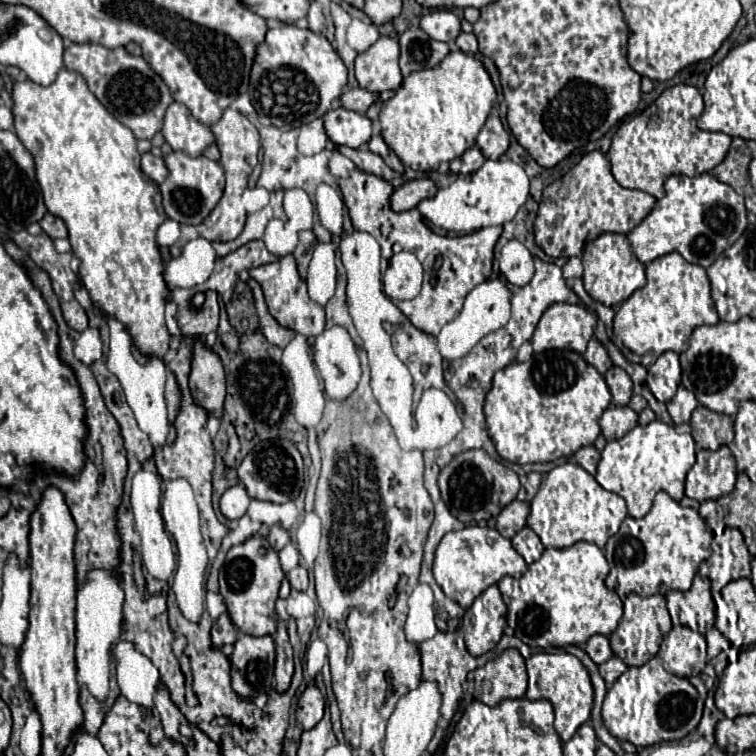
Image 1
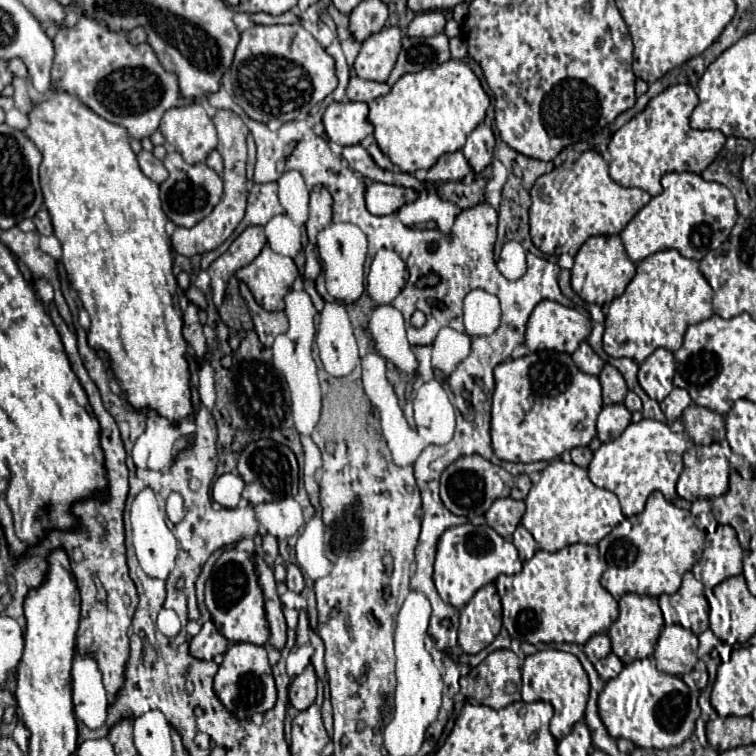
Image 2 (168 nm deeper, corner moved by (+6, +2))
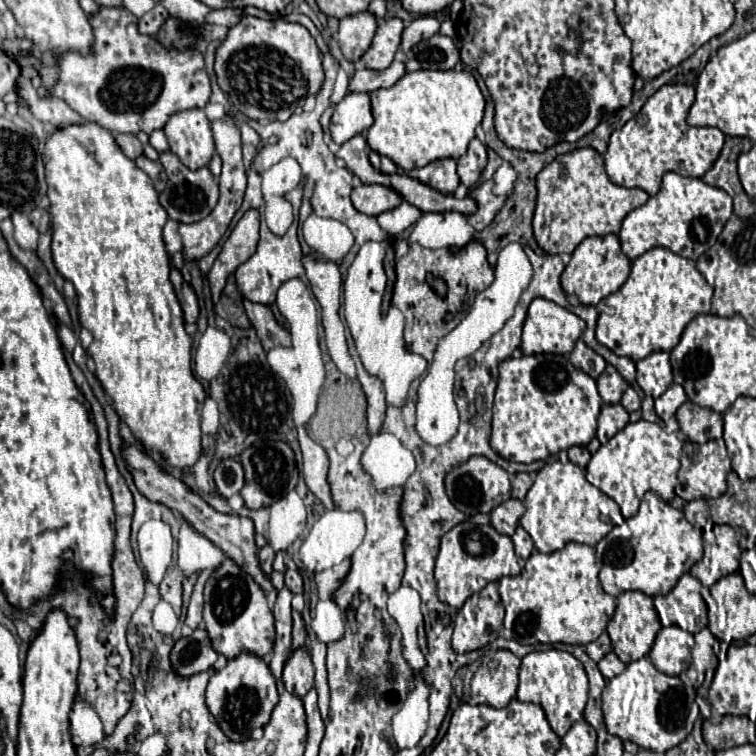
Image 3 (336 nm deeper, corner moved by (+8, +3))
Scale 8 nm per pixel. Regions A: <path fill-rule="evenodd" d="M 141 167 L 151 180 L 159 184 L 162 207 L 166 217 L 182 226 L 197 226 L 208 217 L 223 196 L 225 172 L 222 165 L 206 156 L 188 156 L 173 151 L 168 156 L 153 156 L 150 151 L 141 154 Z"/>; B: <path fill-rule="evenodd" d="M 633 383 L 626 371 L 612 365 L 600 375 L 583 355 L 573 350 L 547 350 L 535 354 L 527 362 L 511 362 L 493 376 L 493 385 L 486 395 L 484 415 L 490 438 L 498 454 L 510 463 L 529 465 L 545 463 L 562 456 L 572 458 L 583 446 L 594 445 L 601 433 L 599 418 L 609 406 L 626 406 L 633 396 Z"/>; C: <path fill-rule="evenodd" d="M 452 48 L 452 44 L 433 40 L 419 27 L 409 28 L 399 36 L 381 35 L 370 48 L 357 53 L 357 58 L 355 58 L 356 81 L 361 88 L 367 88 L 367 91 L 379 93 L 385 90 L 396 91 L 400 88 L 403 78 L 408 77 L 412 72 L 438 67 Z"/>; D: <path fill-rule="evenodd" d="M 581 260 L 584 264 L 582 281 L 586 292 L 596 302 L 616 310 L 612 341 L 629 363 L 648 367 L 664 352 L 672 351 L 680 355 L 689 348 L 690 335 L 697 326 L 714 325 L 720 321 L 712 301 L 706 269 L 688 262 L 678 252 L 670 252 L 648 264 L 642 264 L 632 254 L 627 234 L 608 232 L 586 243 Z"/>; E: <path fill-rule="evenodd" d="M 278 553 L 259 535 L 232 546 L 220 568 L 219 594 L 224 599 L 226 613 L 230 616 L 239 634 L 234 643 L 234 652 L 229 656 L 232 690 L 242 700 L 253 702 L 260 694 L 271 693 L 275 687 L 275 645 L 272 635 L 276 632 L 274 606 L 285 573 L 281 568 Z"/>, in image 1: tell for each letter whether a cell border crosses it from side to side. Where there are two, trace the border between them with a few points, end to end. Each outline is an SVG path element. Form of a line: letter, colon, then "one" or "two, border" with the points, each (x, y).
A: two, border (164, 157), (163, 162), (168, 172), (161, 184)
B: two, border (603, 375), (602, 377), (609, 390), (612, 403)
C: two, border (398, 36), (400, 50), (398, 65), (403, 77)
D: two, border (645, 264), (645, 284), (636, 289), (615, 309)
E: two, border (239, 633), (255, 635), (271, 635)

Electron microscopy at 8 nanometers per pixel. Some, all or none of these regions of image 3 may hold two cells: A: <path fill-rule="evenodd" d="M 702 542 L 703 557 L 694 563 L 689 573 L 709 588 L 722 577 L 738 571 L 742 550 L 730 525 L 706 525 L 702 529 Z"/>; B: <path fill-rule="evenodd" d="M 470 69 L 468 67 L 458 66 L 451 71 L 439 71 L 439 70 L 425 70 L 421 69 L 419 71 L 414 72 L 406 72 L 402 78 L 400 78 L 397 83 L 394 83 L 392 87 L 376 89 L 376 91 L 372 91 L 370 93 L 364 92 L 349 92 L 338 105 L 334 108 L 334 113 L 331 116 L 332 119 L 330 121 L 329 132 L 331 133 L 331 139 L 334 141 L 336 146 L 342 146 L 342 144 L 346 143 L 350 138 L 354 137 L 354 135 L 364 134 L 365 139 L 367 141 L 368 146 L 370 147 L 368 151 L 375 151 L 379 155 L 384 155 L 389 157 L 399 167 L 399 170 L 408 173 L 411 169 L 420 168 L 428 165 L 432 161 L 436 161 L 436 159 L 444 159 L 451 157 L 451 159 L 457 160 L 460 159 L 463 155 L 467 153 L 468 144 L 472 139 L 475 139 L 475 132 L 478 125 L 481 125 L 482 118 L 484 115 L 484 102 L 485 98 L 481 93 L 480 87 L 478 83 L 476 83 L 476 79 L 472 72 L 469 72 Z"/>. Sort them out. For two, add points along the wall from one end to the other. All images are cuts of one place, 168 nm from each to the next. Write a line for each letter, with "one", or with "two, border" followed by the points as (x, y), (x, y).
A: one
B: two, border (369, 93), (372, 121), (364, 133)

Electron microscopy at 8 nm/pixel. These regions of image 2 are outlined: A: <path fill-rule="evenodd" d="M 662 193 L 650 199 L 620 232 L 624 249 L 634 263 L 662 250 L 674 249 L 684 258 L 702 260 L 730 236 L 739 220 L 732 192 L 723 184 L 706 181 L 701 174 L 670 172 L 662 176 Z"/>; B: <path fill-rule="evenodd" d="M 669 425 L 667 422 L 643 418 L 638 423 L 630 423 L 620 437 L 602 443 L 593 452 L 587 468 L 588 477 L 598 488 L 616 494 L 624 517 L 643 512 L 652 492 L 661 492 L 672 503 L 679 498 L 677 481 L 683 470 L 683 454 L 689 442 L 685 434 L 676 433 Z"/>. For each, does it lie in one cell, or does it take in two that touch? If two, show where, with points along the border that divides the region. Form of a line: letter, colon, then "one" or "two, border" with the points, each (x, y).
A: one
B: one

